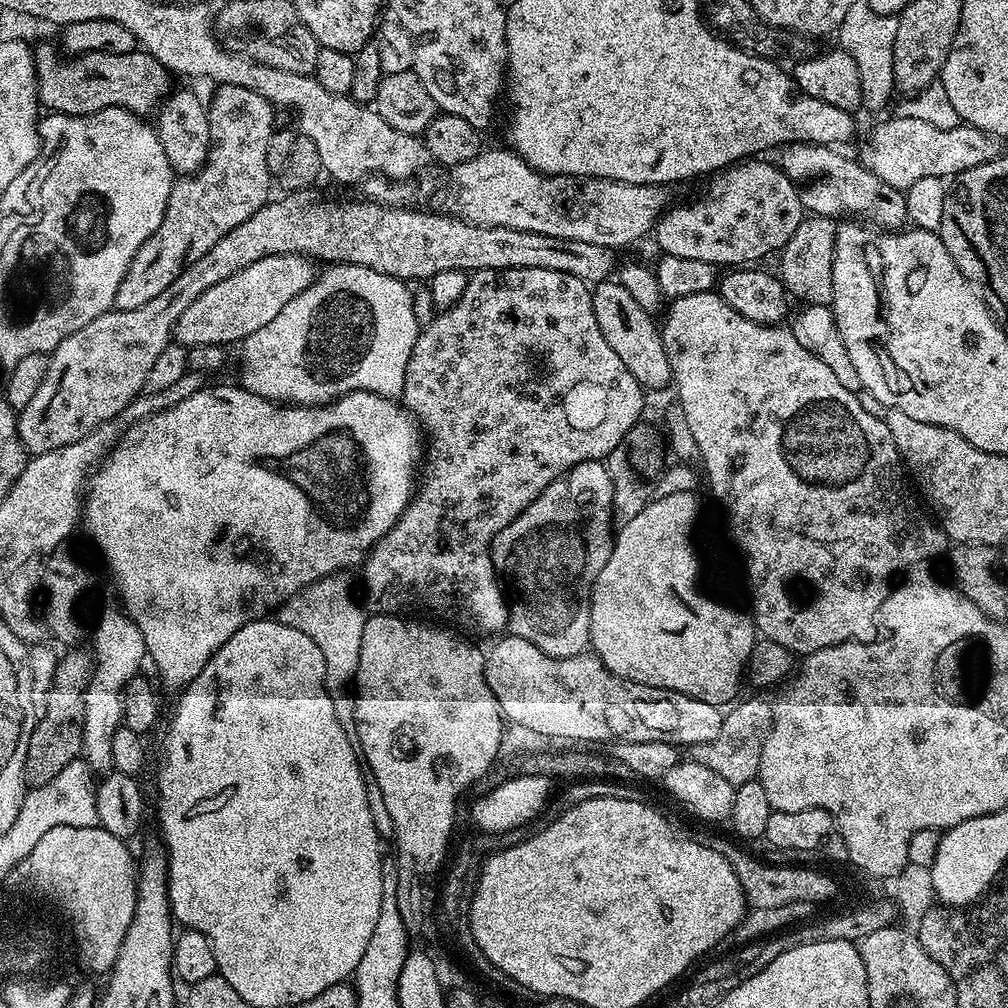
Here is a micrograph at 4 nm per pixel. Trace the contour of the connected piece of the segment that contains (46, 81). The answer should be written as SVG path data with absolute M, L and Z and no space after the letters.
M44 44L35 49L36 57L36 90L41 105L48 107L49 113L61 112L63 116L89 116L107 108L124 108L134 115L144 118L155 113L162 101L169 95L168 79L170 73L148 52L137 50L126 54L110 54L109 52L86 52L82 56L65 58L59 51L55 52L50 45Z

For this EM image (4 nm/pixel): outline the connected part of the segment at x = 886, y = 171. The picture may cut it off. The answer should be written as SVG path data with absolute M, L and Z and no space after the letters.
M900 114L873 130L864 148L862 163L878 174L882 182L907 190L921 178L955 178L974 166L996 160L1002 155L1000 147L1002 144L997 137L971 126L938 129L937 126L930 126L929 122L922 122L922 118Z

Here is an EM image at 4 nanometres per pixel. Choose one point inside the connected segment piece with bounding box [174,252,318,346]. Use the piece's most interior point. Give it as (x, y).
(231, 311)

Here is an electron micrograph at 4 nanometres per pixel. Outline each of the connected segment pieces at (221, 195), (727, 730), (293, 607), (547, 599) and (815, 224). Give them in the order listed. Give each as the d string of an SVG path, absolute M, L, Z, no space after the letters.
M219 85L215 89L212 101L207 101L208 125L210 126L210 150L208 162L195 174L184 174L173 183L170 190L170 202L166 206L166 214L154 230L154 234L138 250L138 254L128 269L126 278L122 278L122 286L118 286L115 307L119 310L134 310L138 306L146 306L150 298L158 298L178 274L188 265L198 262L222 234L230 234L234 226L242 226L246 218L250 218L264 204L269 203L268 179L270 173L266 166L266 146L270 142L277 123L277 113L274 106L262 94L256 94L254 90L246 90L246 86Z
M742 700L724 712L722 730L718 738L714 738L714 742L689 744L686 748L687 759L707 766L708 769L714 770L714 774L722 774L722 778L726 778L726 782L734 786L759 777L762 750L768 732L772 729L773 705L769 701L767 704L764 700Z
M344 574L327 576L318 582L314 582L309 588L302 589L299 594L290 597L285 604L280 605L278 619L286 626L294 626L294 630L302 630L302 634L306 634L306 638L310 638L314 642L314 646L318 646L318 650L322 650L322 658L326 666L324 684L328 687L328 693L334 702L334 714L338 714L338 722L342 722L342 730L346 730L348 736L355 737L356 696L353 695L350 689L353 687L356 679L356 671L358 670L358 662L360 661L362 630L364 629L366 612L363 612L356 605L356 600L352 597L351 590L348 589L348 580L346 577L347 575Z
M588 460L582 462L580 465L576 465L576 467L565 473L564 476L558 477L558 479L548 486L546 490L522 512L522 514L518 514L518 518L514 518L514 522L510 522L510 526L506 526L506 530L502 530L498 533L492 543L492 564L501 577L506 576L509 582L512 583L512 592L510 588L510 603L508 605L507 631L513 636L521 636L530 642L534 642L534 646L538 646L546 654L550 654L557 658L561 656L581 655L590 644L590 637L592 634L592 588L595 587L596 579L606 566L606 562L612 557L612 549L614 547L612 516L614 520L616 482L613 473L608 473L606 465L607 463L605 463L604 460Z
M805 215L802 223L798 226L798 230L794 230L794 234L790 238L790 242L786 242L786 246L780 249L778 259L780 259L780 268L778 267L778 275L784 287L788 289L793 297L796 296L805 305L825 304L831 305L832 291L834 290L834 250L836 249L836 226L837 221L830 216L814 216Z

